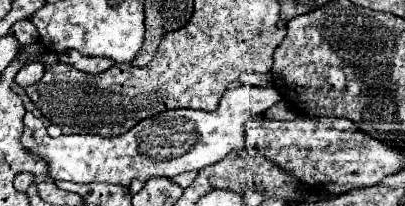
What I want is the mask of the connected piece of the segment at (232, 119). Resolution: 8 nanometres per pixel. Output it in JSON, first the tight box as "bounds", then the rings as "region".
{"bounds":[22,86,280,186],"region":[[[234,86],[228,88],[220,100],[220,106],[212,112],[176,108],[166,110],[146,120],[140,120],[138,126],[130,128],[120,136],[102,136],[102,140],[66,140],[66,136],[50,138],[44,124],[30,112],[24,116],[22,146],[42,158],[48,166],[48,176],[54,180],[70,182],[106,182],[128,186],[132,180],[150,180],[150,178],[172,178],[186,170],[202,170],[210,164],[216,164],[232,150],[248,150],[246,144],[246,120],[250,116],[264,114],[270,106],[280,102],[276,88],[258,88],[258,86]]]}

